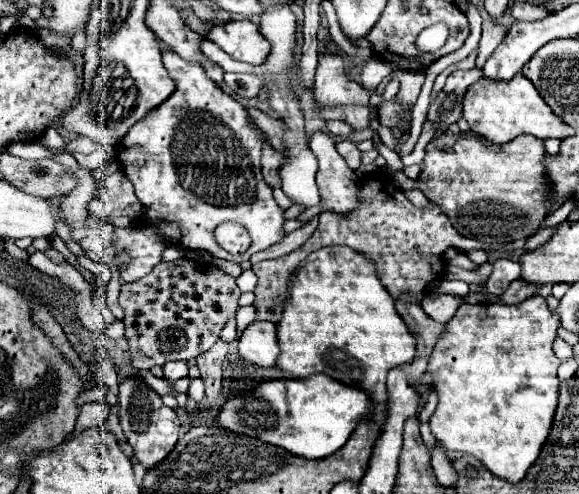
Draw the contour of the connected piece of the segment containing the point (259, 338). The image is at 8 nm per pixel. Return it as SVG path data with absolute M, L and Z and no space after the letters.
M255 322L237 340L237 350L247 364L261 368L273 368L279 358L279 344L275 336L275 324Z

